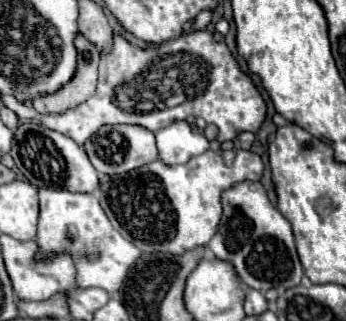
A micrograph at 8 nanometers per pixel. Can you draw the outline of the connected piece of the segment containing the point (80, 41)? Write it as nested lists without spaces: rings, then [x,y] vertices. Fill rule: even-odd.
[[[82,33],[76,35],[74,45],[78,51],[78,71],[74,73],[74,79],[70,83],[66,83],[66,87],[60,87],[58,91],[54,91],[50,95],[34,97],[32,105],[36,111],[62,113],[94,95],[96,81],[98,81],[100,51]]]

